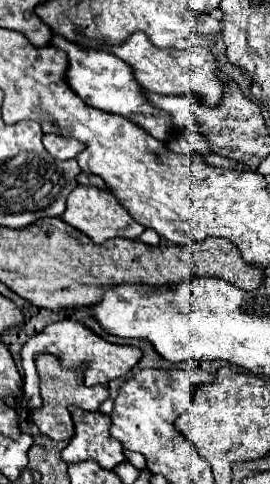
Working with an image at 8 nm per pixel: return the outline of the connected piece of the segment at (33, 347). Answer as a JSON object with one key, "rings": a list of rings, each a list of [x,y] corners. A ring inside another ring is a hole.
{"rings":[[[63,320],[63,322],[49,324],[41,334],[33,336],[21,350],[23,370],[25,370],[25,396],[23,396],[23,402],[29,408],[39,408],[41,406],[39,376],[37,376],[37,368],[35,368],[35,356],[37,354],[55,354],[57,358],[61,358],[65,368],[71,368],[75,364],[87,366],[85,372],[83,372],[85,374],[85,384],[95,386],[95,384],[105,384],[113,378],[121,378],[127,372],[131,372],[131,368],[141,360],[143,350],[137,348],[137,346],[129,346],[129,344],[111,344],[111,342],[103,340],[101,336],[97,336],[93,330],[89,330],[83,322]]]}

